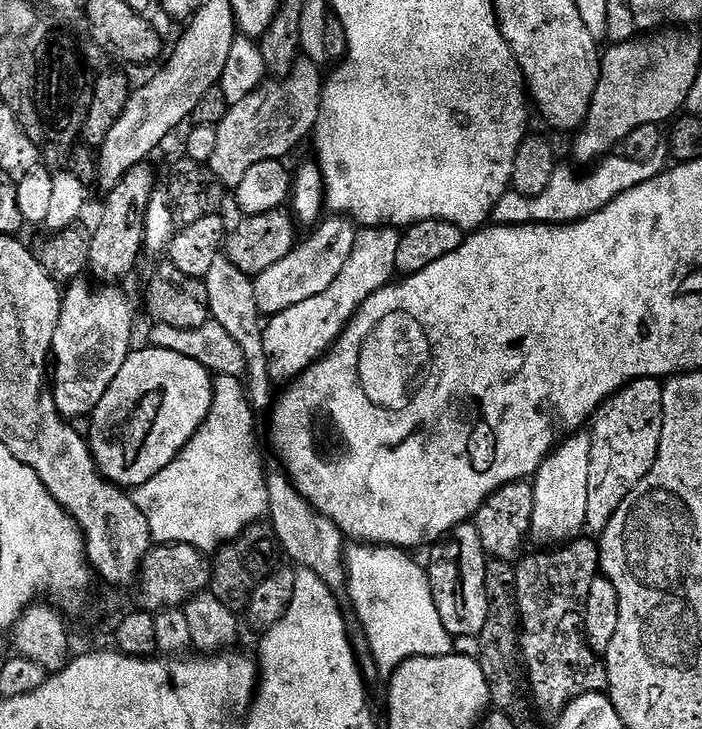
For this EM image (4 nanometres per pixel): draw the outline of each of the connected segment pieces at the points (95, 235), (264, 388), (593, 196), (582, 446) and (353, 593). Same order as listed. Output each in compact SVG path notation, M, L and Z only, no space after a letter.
M151 163L136 164L107 193L104 209L100 212L100 225L91 229L90 258L88 272L93 281L104 286L112 286L123 276L128 276L140 260L144 246L144 219L156 188L156 172Z
M221 254L214 258L214 262L210 265L210 271L204 276L203 282L208 295L208 311L211 319L218 326L222 326L222 330L226 330L226 334L230 334L230 338L234 338L234 342L238 342L238 346L242 348L242 354L246 358L244 371L249 404L256 410L264 407L267 409L274 400L274 391L272 392L274 377L268 371L266 362L262 315L255 304L253 277L242 274L242 270L238 270L227 256Z
M667 147L661 148L645 160L631 160L622 154L609 154L595 166L589 167L585 176L575 176L564 166L557 167L554 178L550 178L550 186L537 196L523 196L509 190L494 206L491 223L493 225L522 226L523 224L573 224L576 220L586 218L614 202L618 194L626 194L626 190L634 190L634 186L642 186L642 182L650 182L662 174L669 163L670 153Z
M580 430L567 438L561 439L553 447L537 470L531 481L534 490L534 506L532 507L532 522L530 536L534 541L541 540L544 546L559 546L585 531L586 522L586 489L590 487L590 446L592 437L587 431Z
M363 542L349 547L346 552L346 593L352 599L352 608L364 627L369 650L376 655L378 663L388 663L392 670L410 658L453 655L454 637L448 633L446 626L442 626L442 618L438 618L438 606L434 606L434 594L427 571L423 567L419 568L408 556L411 555L403 548L373 546Z

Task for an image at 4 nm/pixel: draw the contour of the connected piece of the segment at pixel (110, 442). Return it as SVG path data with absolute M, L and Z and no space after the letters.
M145 346L144 349L129 352L118 378L110 382L102 402L92 411L86 439L96 466L105 480L117 488L135 490L141 488L154 474L166 470L170 462L194 438L194 434L204 425L205 418L212 412L214 377L194 358L182 358L174 350L162 350Z

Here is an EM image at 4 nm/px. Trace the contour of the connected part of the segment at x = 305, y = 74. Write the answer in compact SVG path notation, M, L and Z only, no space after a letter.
M301 58L292 67L291 76L285 76L275 82L268 82L272 84L264 84L261 88L254 89L249 96L241 95L229 107L225 117L215 126L218 143L214 146L214 154L210 161L212 173L219 178L225 189L235 190L238 182L242 182L246 170L250 170L250 166L267 160L284 160L287 157L287 152L292 152L299 146L300 140L306 139L307 136L309 139L320 113L320 94L322 91L320 72L322 72L321 67L313 60Z

